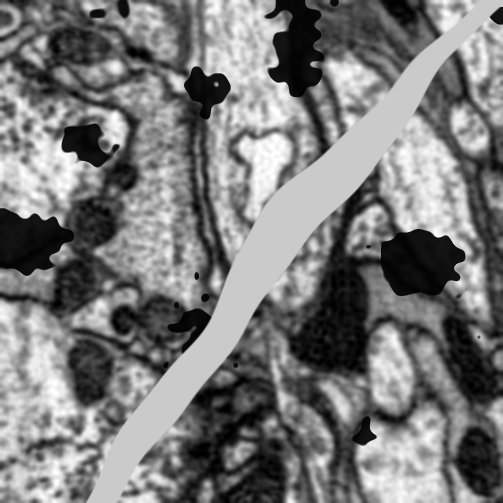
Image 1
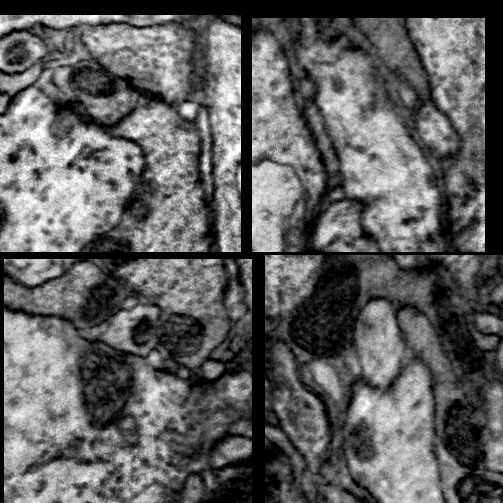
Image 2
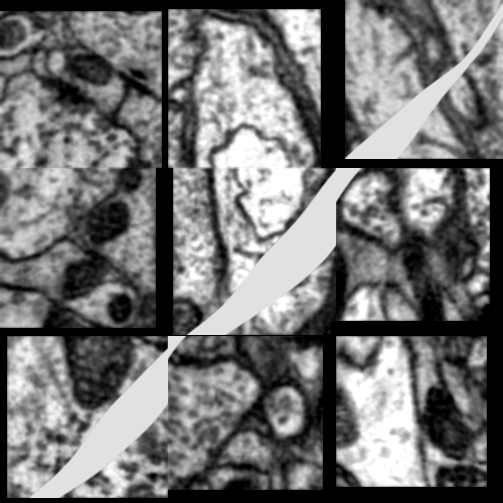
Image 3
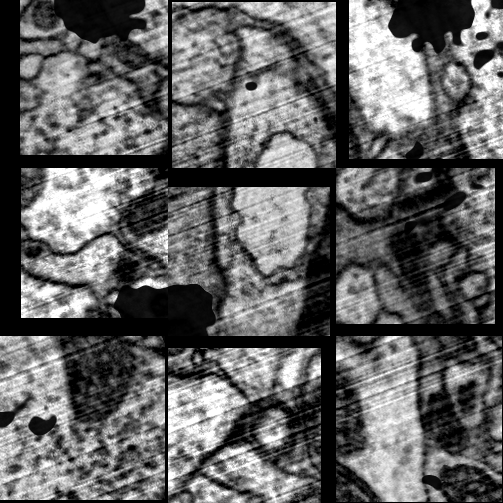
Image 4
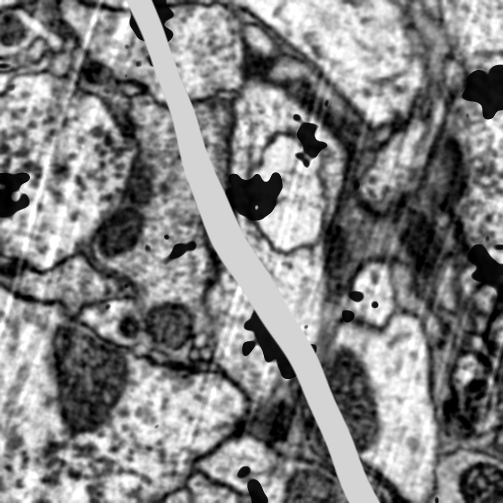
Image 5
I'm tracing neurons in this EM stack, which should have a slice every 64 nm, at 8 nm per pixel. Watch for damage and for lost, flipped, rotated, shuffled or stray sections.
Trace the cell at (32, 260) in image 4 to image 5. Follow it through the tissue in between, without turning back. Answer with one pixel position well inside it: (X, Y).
(75, 283)

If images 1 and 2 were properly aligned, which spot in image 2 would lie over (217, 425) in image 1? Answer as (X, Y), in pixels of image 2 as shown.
(204, 419)

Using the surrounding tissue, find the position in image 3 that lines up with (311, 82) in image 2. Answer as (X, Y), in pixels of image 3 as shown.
(306, 64)

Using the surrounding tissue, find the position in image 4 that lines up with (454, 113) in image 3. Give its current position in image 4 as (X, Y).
(450, 106)

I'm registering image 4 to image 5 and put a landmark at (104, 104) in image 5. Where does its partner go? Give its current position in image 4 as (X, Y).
(136, 85)

